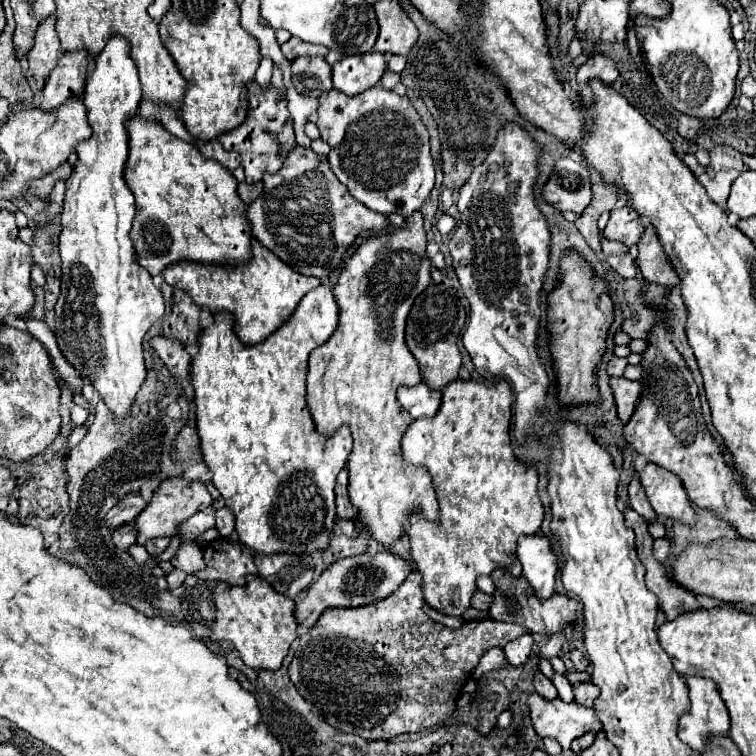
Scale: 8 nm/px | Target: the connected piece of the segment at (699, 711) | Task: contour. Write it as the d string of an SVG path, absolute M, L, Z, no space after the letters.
M692 677L686 685L690 691L690 713L680 717L680 739L700 755L714 737L728 737L730 717L714 681Z

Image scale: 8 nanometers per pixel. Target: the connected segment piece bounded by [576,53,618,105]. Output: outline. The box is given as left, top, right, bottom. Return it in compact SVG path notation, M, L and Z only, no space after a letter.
M602 53L596 55L596 57L590 57L576 73L576 87L578 87L578 95L584 101L584 105L594 101L594 93L590 89L590 81L598 79L604 85L608 85L608 83L616 81L616 77L618 77L618 69L616 69L614 61L610 61Z

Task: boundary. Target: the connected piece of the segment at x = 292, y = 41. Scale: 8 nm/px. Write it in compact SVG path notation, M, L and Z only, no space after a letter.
M290 37L286 43L282 43L282 53L286 55L286 59L294 59L298 55L328 55L328 47L324 45L312 45L312 43L304 43L302 39Z

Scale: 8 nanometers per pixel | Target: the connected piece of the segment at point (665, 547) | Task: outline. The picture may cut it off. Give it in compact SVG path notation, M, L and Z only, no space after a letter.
M666 538L654 540L653 555L659 562L665 562L669 556L671 542Z

